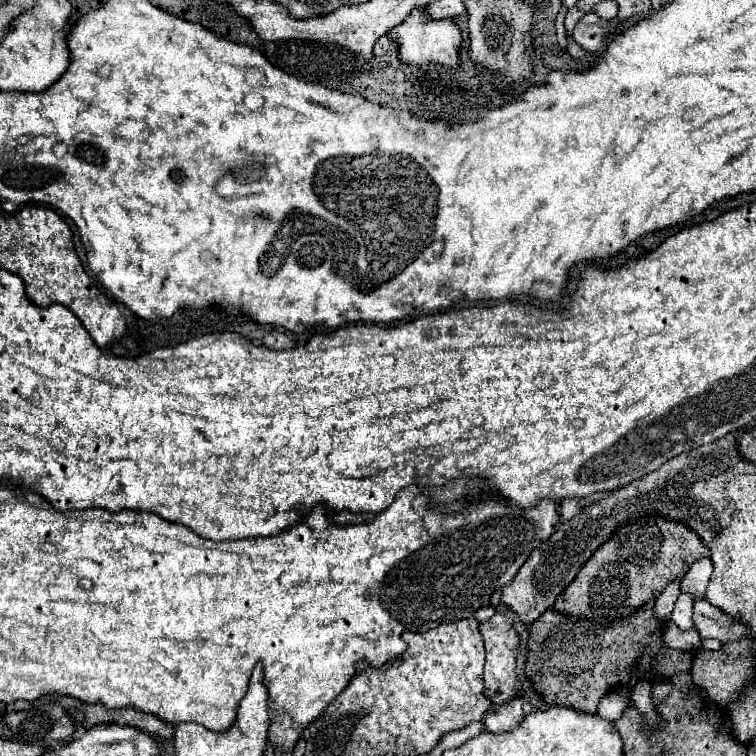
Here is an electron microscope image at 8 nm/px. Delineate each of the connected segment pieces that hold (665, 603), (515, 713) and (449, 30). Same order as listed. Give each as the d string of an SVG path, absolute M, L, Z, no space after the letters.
M686 569L680 575L676 575L676 579L670 581L670 585L658 595L658 599L656 599L656 617L660 621L668 621L670 619L672 607L674 607L678 595L680 595L680 583L682 583L684 575L686 575Z
M512 699L510 703L498 705L488 711L486 719L482 719L484 731L486 733L510 731L512 727L518 727L524 715L528 715L530 711L532 711L532 705L528 703L528 699Z
M414 9L412 15L390 33L390 37L398 41L400 49L406 49L406 55L436 57L440 61L458 61L458 47L462 43L460 29L452 23L452 19L442 19L442 21L428 19L424 9Z

